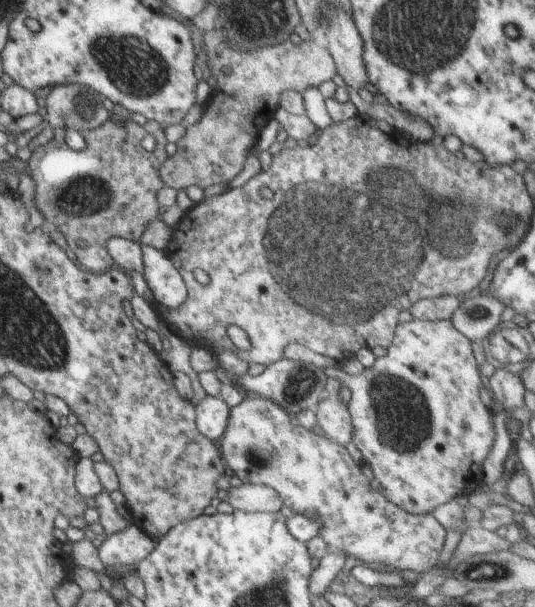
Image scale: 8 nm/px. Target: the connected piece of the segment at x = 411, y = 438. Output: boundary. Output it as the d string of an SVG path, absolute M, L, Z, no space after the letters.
M414 319L412 321L406 321L398 323L393 342L389 348L387 348L386 355L378 357L372 366L365 367L361 374L349 374L346 369L335 369L327 367L321 371L328 378L332 378L338 381L341 386L351 392L351 400L347 404L352 424L353 424L353 437L352 442L358 447L358 450L362 452L363 461L370 466L374 474L374 484L385 496L386 500L399 506L402 510L413 515L430 515L434 514L441 505L447 504L449 500L452 500L458 495L467 494L479 490L485 480L483 472L483 462L489 455L491 448L493 447L495 436L498 433L496 424L497 418L492 416L492 413L486 408L480 399L480 386L482 384L480 380L480 374L476 367L474 359L474 352L472 351L471 340L464 336L456 327L452 324L450 319L444 319L441 321L425 321Z

